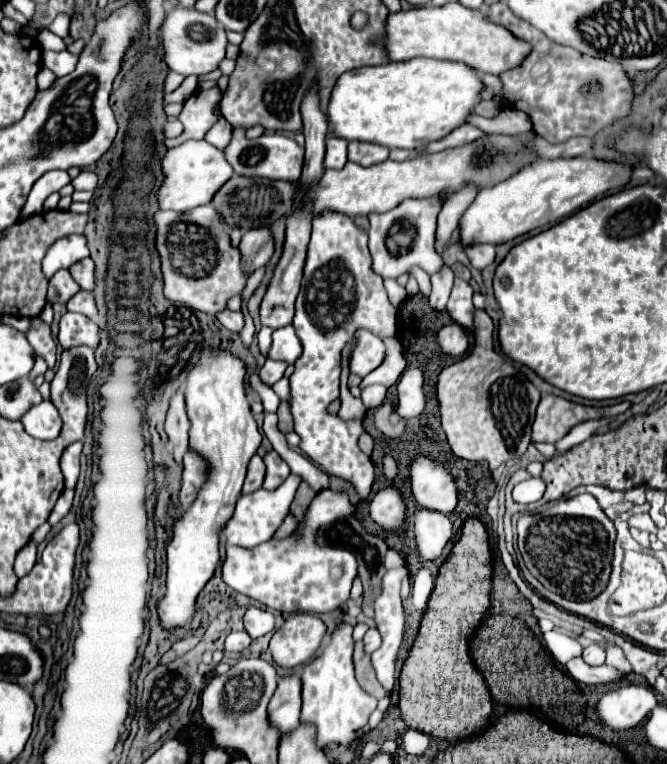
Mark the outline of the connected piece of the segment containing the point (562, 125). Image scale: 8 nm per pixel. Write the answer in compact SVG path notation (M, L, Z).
M505 2L491 4L487 10L487 20L507 28L515 38L531 44L529 56L517 68L499 74L503 84L501 100L507 106L525 112L533 122L533 130L547 142L561 144L575 136L591 138L603 126L609 126L617 118L625 118L631 110L633 90L623 66L603 58L577 54L573 48L551 42L545 34L541 34L541 30L529 26L529 22L515 18Z

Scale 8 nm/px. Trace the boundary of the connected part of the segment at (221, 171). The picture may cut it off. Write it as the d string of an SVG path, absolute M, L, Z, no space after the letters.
M187 140L175 148L169 148L159 164L165 176L161 188L157 190L157 202L161 210L185 212L201 204L209 204L213 194L221 188L221 182L233 176L233 168L225 160L225 154L207 140Z

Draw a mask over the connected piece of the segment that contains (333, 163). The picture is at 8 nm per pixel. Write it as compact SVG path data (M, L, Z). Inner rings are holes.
M331 136L327 138L327 152L325 152L325 168L343 168L347 164L347 142L343 138Z

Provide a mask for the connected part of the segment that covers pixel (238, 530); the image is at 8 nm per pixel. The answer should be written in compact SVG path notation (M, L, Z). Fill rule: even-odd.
M291 473L287 477L287 480L277 490L273 490L273 492L261 488L261 490L257 490L253 494L239 496L235 514L233 514L233 518L229 520L229 524L223 530L223 536L227 538L227 542L233 544L233 546L249 548L249 546L257 546L261 542L271 540L271 536L275 534L275 530L281 526L281 522L289 514L289 504L293 502L293 494L295 494L299 482L301 482L301 478L297 478L297 476L293 476Z

